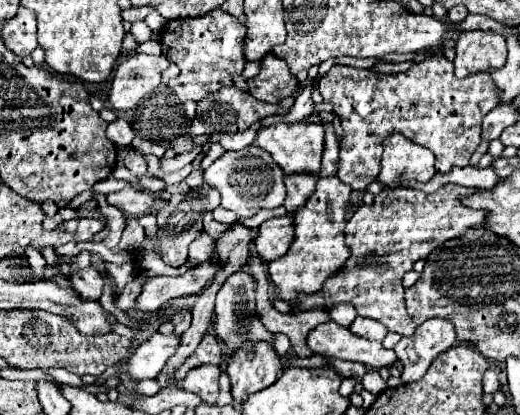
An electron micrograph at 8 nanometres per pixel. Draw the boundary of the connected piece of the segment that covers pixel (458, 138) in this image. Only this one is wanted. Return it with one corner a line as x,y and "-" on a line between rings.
435,55
427,57
421,63
413,63
409,71
399,75
379,75
369,69
353,67
331,67
331,71
319,79
319,91
323,99
333,105
333,113
341,119
343,127
339,141
341,151
337,177
359,191
363,191
371,181
377,179
381,171
381,143
395,131
403,133
413,143
431,149
437,159
435,169
439,173
447,173
451,167
465,167
469,163
469,157
481,143
481,119
499,105
499,95
489,73
475,73
465,79
457,79
453,75
453,63
445,55

